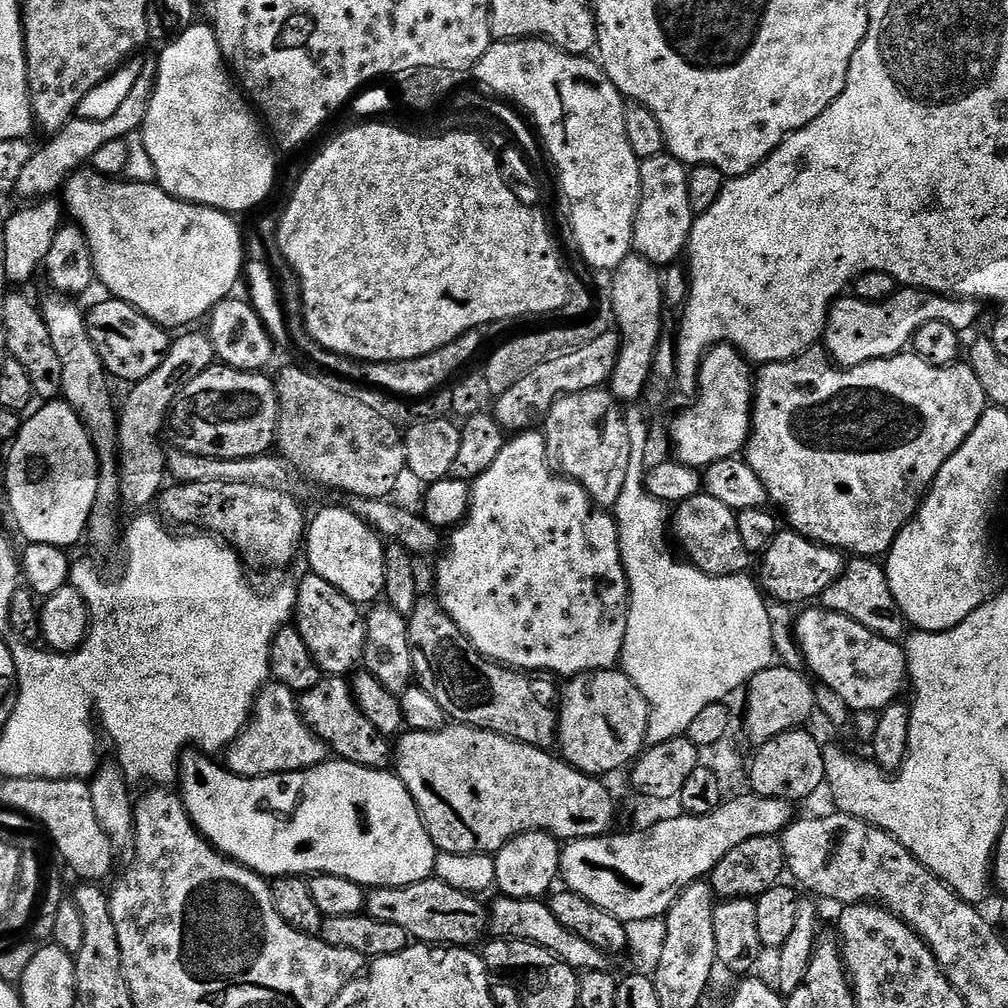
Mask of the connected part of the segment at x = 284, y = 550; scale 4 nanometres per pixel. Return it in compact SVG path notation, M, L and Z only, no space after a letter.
M190 482L189 484L173 483L171 486L165 487L158 497L158 505L160 504L159 515L163 517L169 525L172 524L189 524L189 529L203 530L205 533L211 534L224 541L225 545L231 546L240 553L245 565L249 569L252 568L284 568L296 556L296 551L301 551L302 545L306 540L306 516L304 520L304 512L296 505L296 500L292 494L288 492L279 492L278 490L268 490L262 486L250 486L249 484L239 484L238 482Z

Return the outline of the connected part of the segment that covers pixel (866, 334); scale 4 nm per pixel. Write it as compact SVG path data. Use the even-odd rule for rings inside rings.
M907 286L897 289L891 298L874 304L862 301L855 296L846 297L837 297L829 305L822 337L825 351L828 352L833 363L843 368L853 368L856 365L864 365L866 362L874 361L878 358L899 355L900 352L909 347L913 337L916 336L916 332L922 326L926 326L927 322L946 322L947 325L953 326L957 331L966 332L966 329L977 322L980 316L980 308L982 308L979 301L940 296L934 292Z

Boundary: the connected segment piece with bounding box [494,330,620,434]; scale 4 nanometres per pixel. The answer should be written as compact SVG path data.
M609 330L606 334L594 338L594 342L586 342L586 346L578 346L570 352L543 361L534 370L530 370L530 374L526 374L522 382L514 382L514 386L510 386L506 394L495 397L496 421L508 434L539 429L550 414L554 402L561 396L607 385L612 379L612 370L618 362L619 353L620 333Z

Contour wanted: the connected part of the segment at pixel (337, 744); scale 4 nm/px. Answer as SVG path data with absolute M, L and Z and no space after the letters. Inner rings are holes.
M324 676L318 686L310 686L310 690L299 693L300 716L310 731L327 744L339 759L348 760L351 764L367 768L389 767L394 756L394 748L389 737L380 733L377 728L362 714L352 694L349 681L343 676Z

